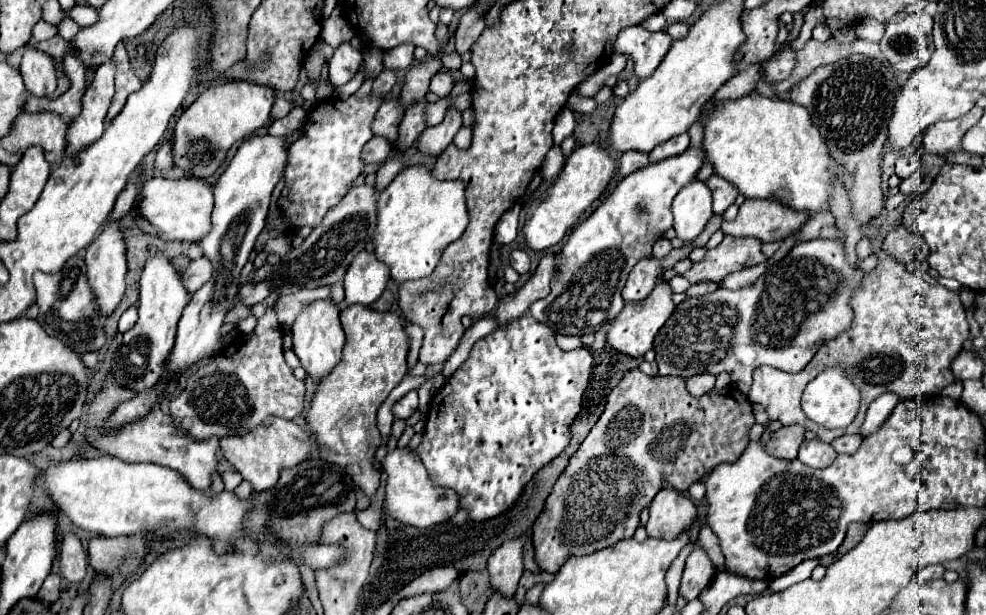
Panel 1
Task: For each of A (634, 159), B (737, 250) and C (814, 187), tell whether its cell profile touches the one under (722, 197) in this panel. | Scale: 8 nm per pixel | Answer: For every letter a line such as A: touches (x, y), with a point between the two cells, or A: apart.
A: apart
B: apart
C: touches (728, 181)

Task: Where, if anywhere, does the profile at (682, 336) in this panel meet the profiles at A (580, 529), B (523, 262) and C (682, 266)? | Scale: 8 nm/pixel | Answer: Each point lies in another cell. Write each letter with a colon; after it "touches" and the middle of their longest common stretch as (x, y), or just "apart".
A: touches (672, 375)
B: apart
C: apart

